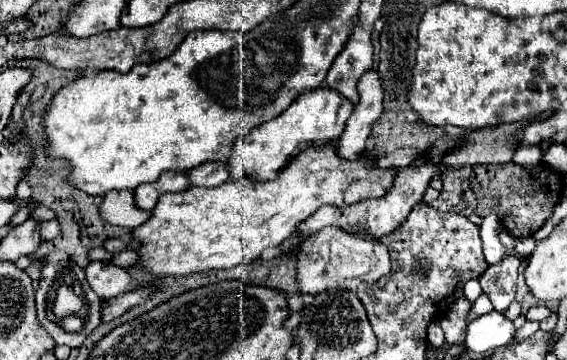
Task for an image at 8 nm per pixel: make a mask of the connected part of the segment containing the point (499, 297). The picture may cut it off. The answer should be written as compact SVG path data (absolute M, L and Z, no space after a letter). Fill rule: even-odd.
M511 252L499 264L489 266L479 278L483 292L489 296L497 312L507 310L507 306L515 300L519 266L521 266L521 258Z

